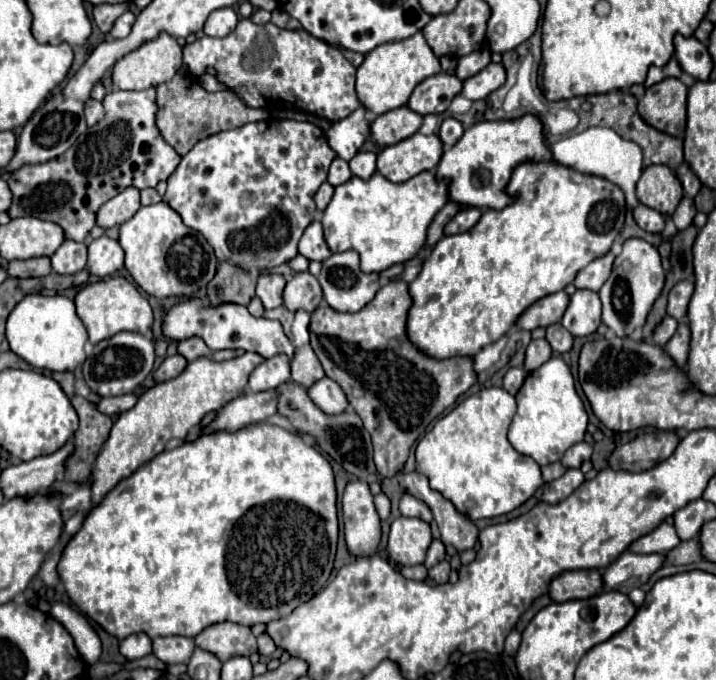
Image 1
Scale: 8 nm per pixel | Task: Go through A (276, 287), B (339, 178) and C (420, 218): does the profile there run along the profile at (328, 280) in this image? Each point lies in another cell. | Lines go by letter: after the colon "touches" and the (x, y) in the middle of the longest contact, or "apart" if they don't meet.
A: apart
B: apart
C: touches (359, 260)

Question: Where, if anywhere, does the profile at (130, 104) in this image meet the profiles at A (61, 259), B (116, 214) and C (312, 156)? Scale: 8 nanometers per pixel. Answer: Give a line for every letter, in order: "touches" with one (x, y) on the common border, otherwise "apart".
A: touches (76, 240)
B: touches (112, 197)
C: touches (175, 168)

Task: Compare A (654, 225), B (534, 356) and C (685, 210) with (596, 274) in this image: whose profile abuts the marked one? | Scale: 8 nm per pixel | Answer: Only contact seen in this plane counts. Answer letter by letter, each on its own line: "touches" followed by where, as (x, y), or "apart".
A: apart
B: apart
C: apart

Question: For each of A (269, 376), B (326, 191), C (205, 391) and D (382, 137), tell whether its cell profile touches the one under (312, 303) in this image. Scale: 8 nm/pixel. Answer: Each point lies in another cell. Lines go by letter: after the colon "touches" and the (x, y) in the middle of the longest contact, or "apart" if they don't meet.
A: apart
B: apart
C: apart
D: apart

